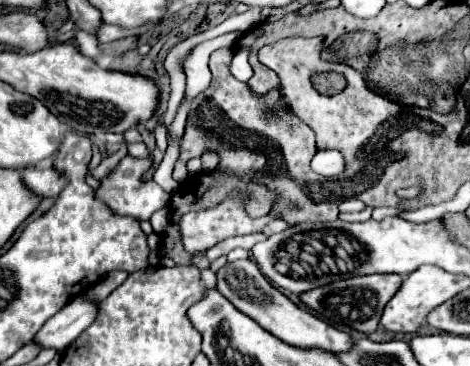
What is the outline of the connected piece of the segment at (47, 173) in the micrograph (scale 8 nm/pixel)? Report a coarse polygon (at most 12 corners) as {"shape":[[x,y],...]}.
{"shape":[[29,168],[23,184],[41,200],[55,198],[65,180],[53,168]]}

